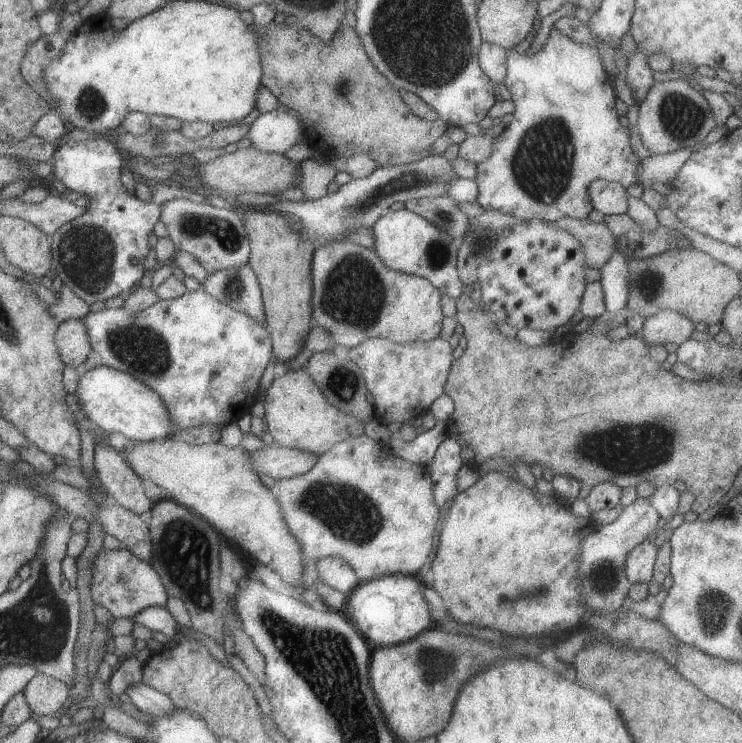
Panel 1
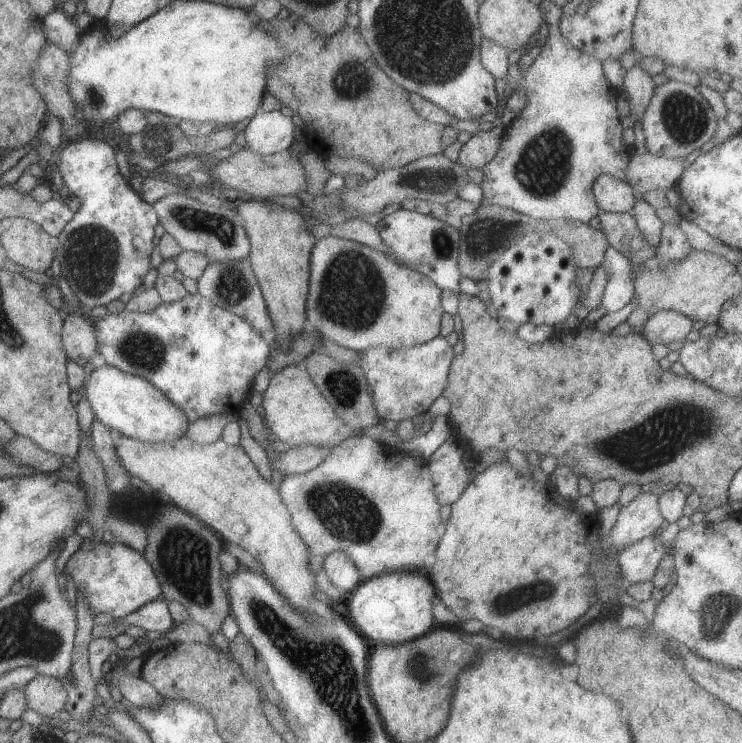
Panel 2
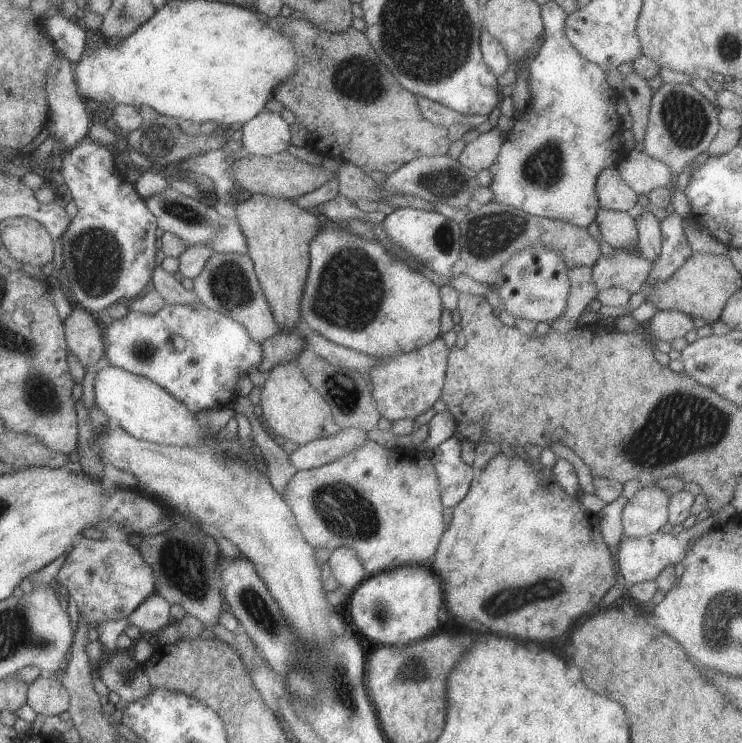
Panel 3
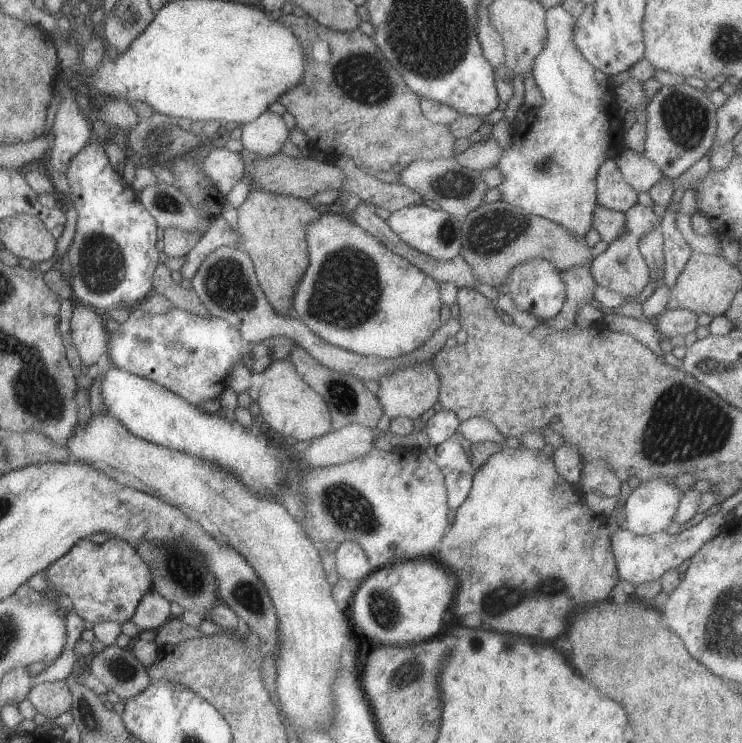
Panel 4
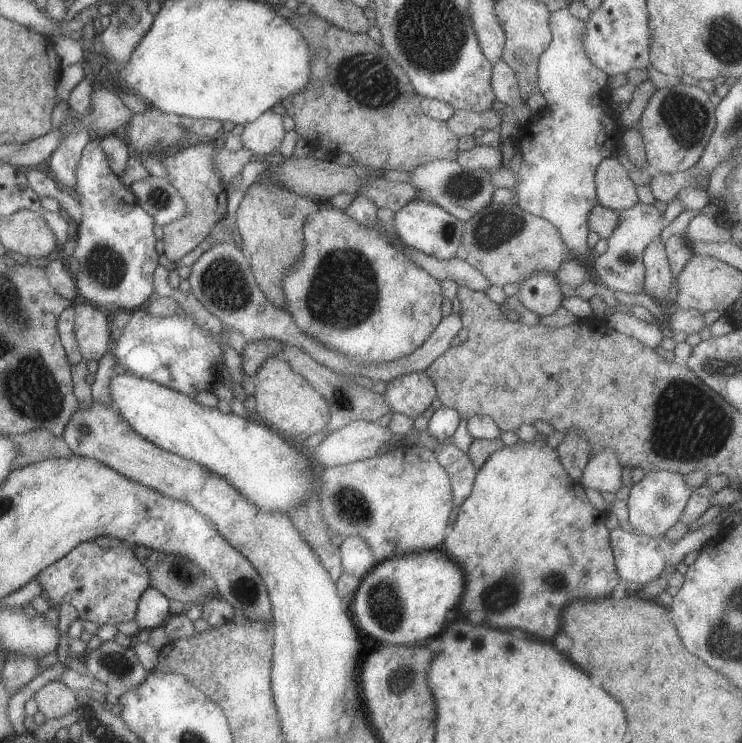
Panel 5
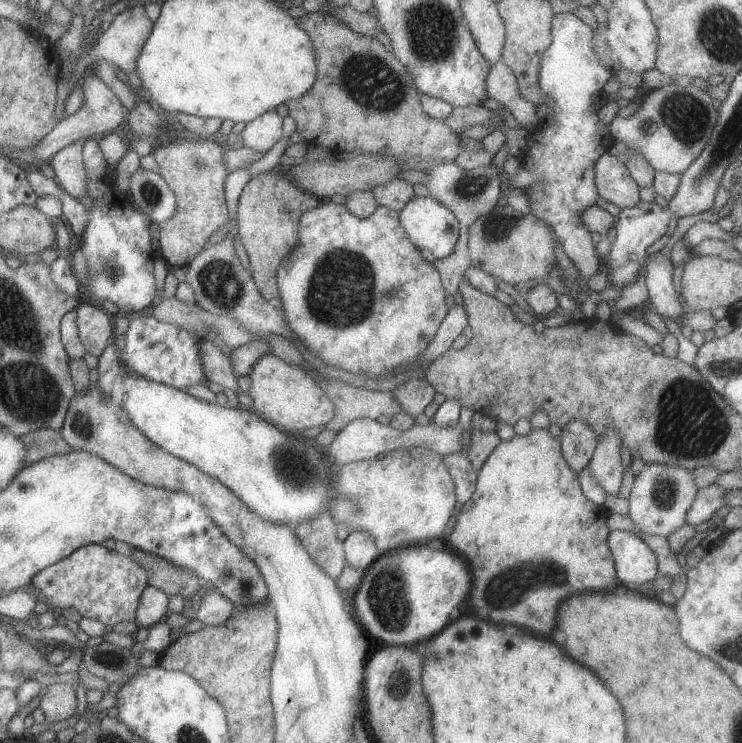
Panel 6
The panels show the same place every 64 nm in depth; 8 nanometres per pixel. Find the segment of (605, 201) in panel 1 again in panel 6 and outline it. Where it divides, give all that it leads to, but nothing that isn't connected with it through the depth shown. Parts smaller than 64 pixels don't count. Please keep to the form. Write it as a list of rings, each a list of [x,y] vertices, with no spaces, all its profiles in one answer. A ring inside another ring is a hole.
[[[607,152],[599,156],[593,166],[595,186],[601,198],[615,204],[617,208],[635,208],[639,204],[639,184],[633,180],[629,168],[617,162]]]

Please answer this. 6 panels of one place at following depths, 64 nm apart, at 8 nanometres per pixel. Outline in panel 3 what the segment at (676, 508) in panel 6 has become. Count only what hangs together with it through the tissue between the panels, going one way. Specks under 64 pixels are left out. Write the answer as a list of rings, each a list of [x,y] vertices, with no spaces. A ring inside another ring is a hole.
[[[657,484],[639,488],[623,506],[621,538],[645,538],[669,522],[669,498]]]

